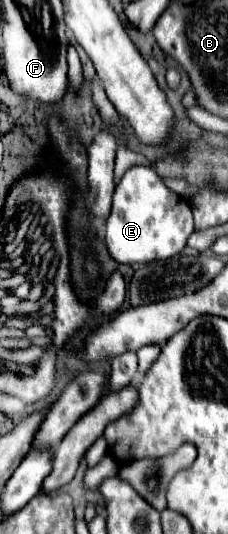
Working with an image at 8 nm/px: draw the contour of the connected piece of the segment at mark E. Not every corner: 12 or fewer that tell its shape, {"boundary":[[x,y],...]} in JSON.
{"boundary":[[150,165],[114,189],[106,245],[118,263],[180,253],[190,205]]}

